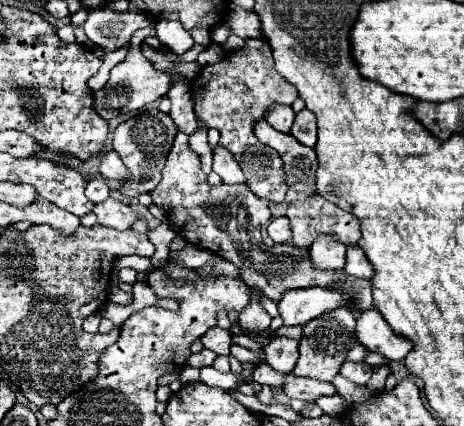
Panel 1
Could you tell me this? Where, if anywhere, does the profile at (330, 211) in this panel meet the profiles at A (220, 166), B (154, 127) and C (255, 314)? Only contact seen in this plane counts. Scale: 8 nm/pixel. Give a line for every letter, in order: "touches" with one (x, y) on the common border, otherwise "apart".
A: apart
B: apart
C: apart

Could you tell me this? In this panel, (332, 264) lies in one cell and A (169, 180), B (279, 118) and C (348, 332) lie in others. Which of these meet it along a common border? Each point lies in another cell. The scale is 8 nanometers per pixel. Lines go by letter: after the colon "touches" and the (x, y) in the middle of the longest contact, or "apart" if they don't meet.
A: touches (319, 268)
B: apart
C: apart

